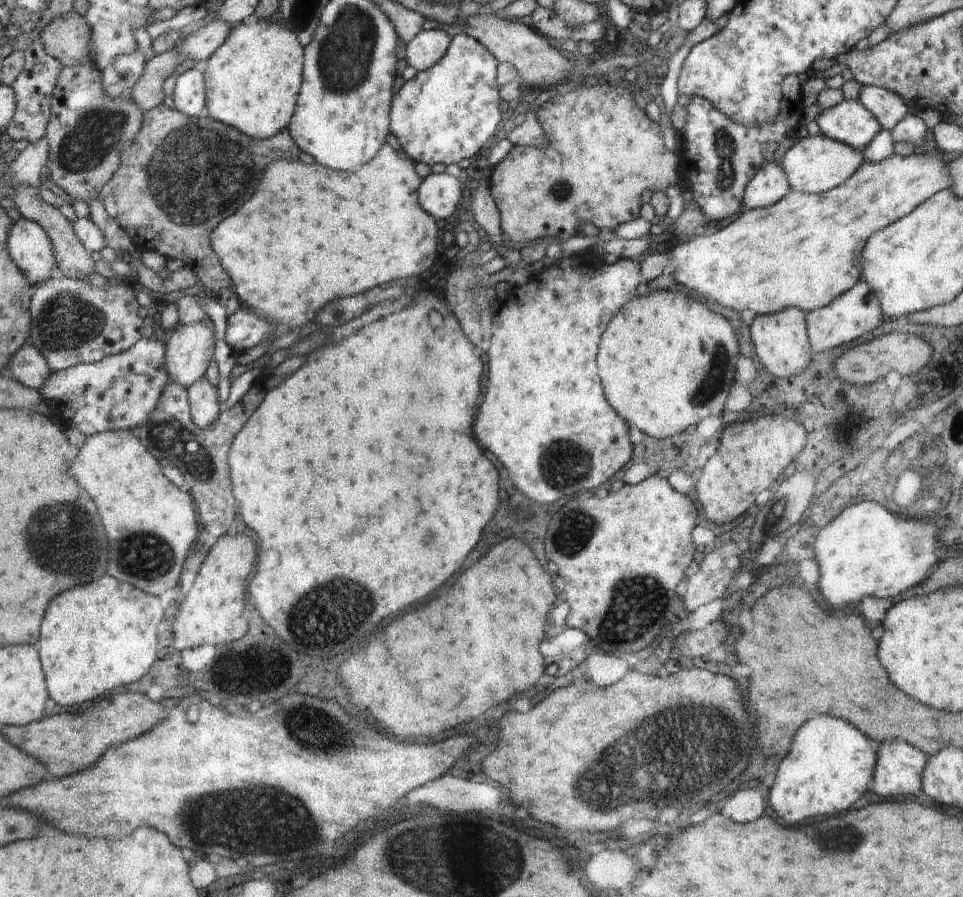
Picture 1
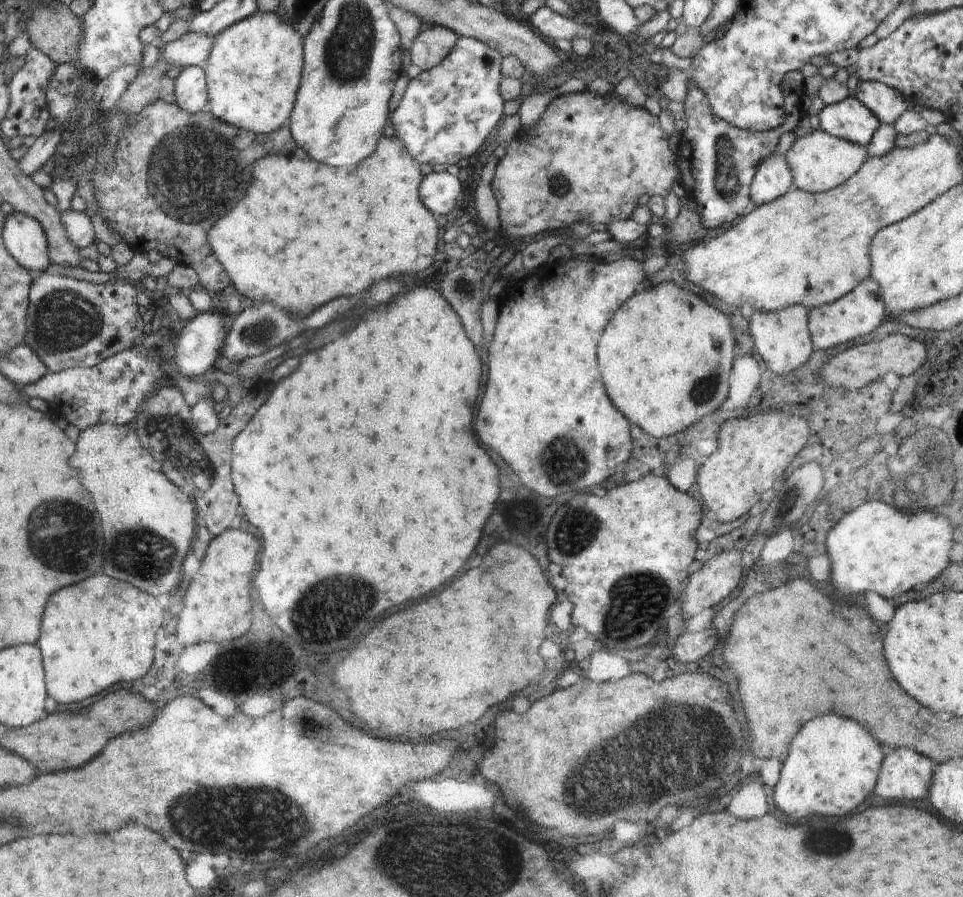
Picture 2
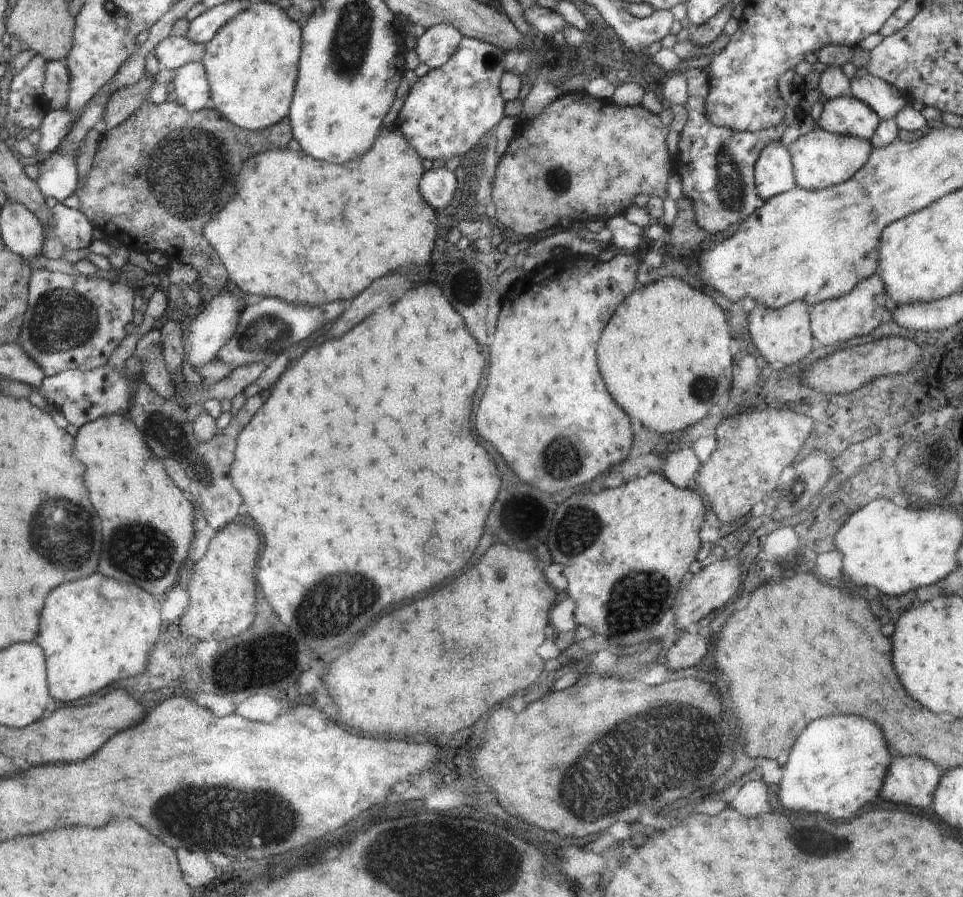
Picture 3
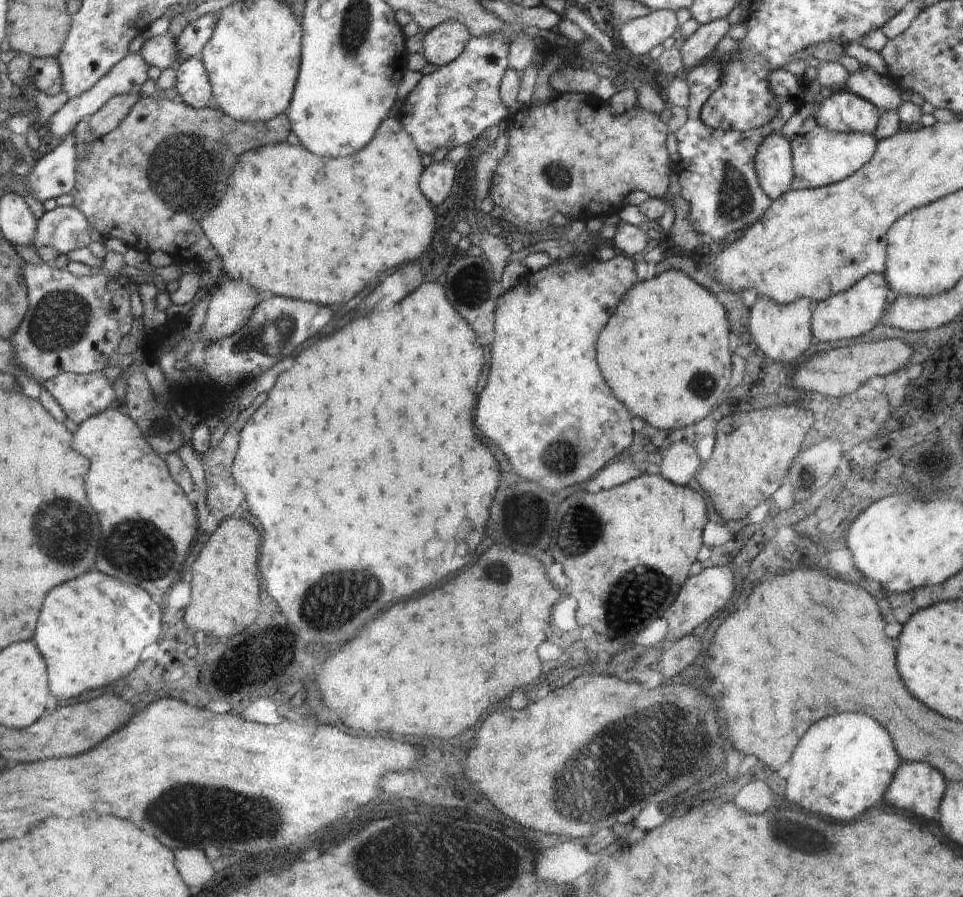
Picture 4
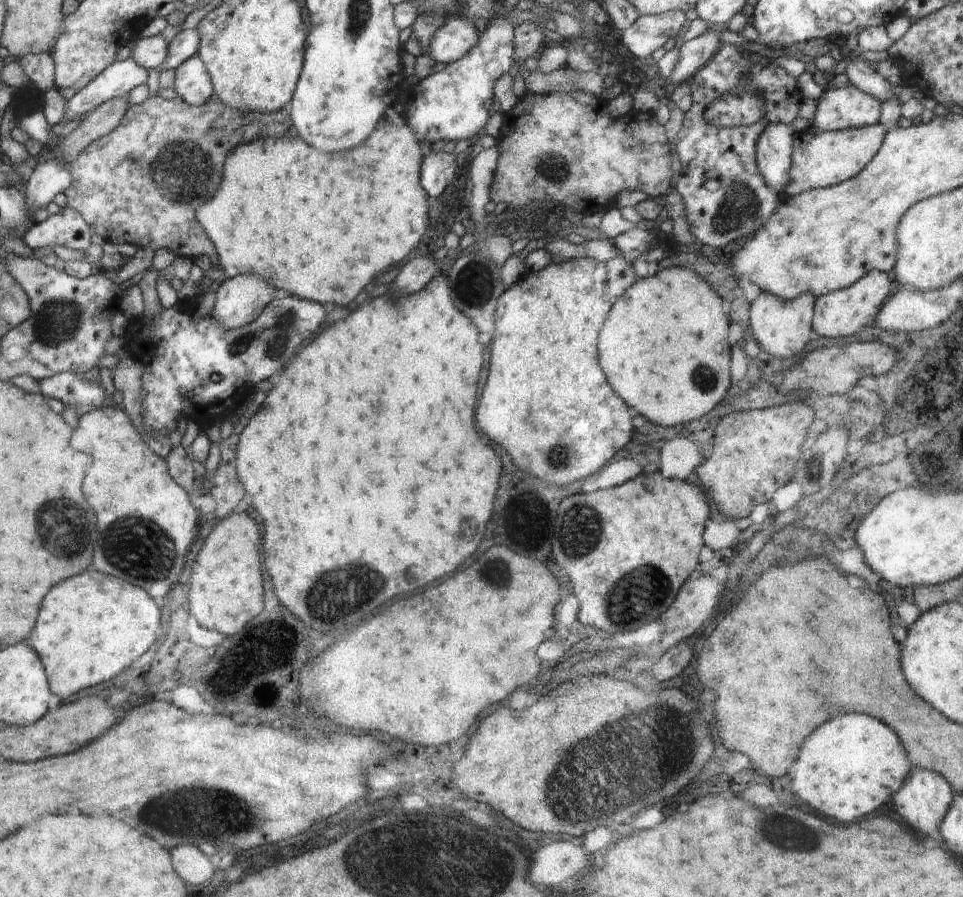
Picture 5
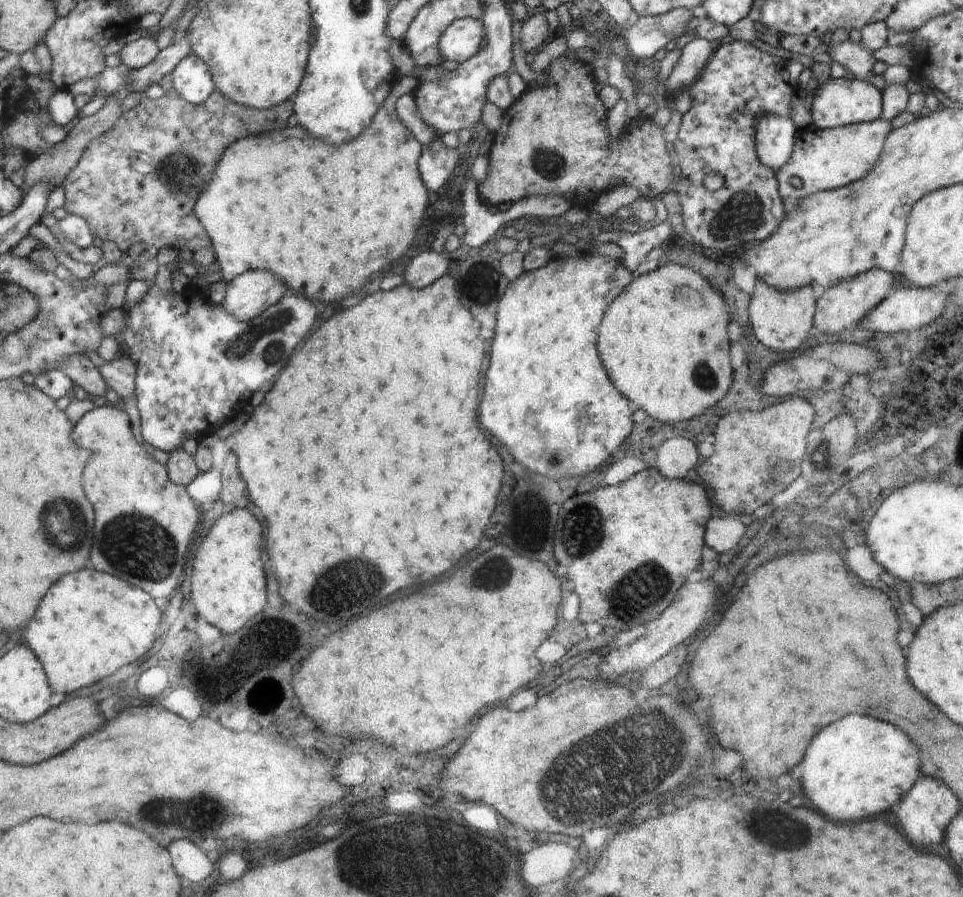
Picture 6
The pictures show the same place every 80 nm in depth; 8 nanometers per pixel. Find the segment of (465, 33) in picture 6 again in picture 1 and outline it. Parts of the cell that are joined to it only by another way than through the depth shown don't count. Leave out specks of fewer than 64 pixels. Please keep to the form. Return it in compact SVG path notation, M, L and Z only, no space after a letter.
M422 30L406 43L405 60L417 71L431 68L446 54L452 36L444 30Z

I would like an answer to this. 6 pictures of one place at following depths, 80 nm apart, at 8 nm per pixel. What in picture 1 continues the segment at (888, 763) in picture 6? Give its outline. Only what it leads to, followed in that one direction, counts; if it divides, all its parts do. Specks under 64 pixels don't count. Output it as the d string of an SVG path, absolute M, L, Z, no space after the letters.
M816 716L808 720L794 736L790 754L780 760L777 766L775 781L769 789L769 805L778 816L788 824L798 824L804 818L820 814L838 814L848 810L866 790L871 790L872 780L877 763L878 742L870 740L856 726L836 716Z

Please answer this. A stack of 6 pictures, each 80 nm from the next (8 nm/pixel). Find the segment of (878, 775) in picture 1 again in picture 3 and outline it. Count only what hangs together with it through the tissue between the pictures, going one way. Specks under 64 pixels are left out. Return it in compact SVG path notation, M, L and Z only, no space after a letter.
M893 754L879 794L896 804L930 810L942 775L941 768L928 759Z

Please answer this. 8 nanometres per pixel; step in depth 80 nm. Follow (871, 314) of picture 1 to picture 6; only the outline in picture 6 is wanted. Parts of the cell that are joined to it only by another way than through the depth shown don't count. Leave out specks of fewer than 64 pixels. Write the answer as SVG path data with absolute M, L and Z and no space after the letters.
M872 267L866 272L857 274L855 277L835 282L826 287L815 304L813 324L826 334L838 333L841 336L851 332L860 321L871 312L875 306L884 300L894 284L893 273Z

